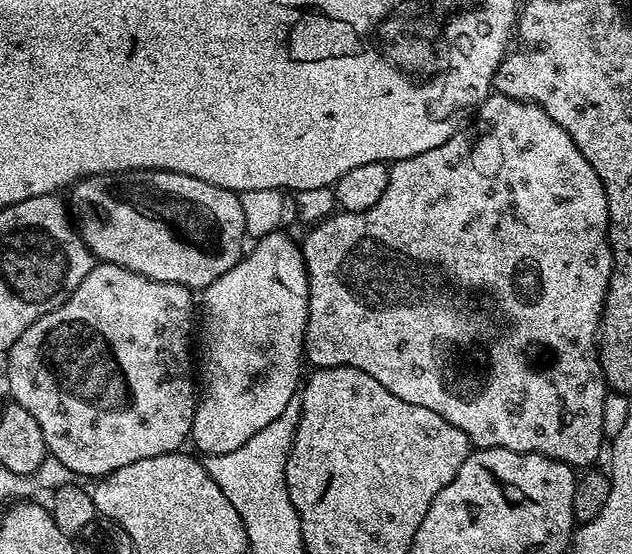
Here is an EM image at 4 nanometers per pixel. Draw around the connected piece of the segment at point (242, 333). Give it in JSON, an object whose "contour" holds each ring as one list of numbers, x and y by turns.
{"contour":[[283,231,268,233,255,242,252,253,251,249,245,252,240,262,226,275,214,279,203,289,204,297,204,350,198,353,198,400,194,411,194,423,192,424,191,444,196,444,201,449,201,454,216,454,232,452,247,443,251,436,257,435,268,423,277,419,278,415,285,410,286,403,302,385,302,373,300,377,300,361,305,360,304,356,304,332,308,326,308,268,304,262,304,250,292,237,287,237]]}

